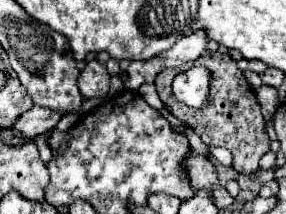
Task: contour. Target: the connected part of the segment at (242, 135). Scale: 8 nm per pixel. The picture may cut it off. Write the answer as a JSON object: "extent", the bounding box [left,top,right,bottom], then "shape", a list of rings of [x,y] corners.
{"extent":[155,57,269,175],"shape":[[[231,57],[225,59],[199,59],[195,65],[203,65],[211,71],[213,79],[209,85],[209,101],[203,109],[187,109],[185,103],[179,103],[171,91],[171,83],[177,75],[177,69],[163,69],[155,87],[157,93],[171,115],[175,115],[181,123],[189,125],[207,145],[227,147],[233,155],[233,169],[241,175],[255,175],[259,169],[259,159],[269,151],[269,135],[265,133],[265,121],[261,117],[261,107],[255,99],[253,89],[245,81],[243,73],[237,69],[237,63]]]}

